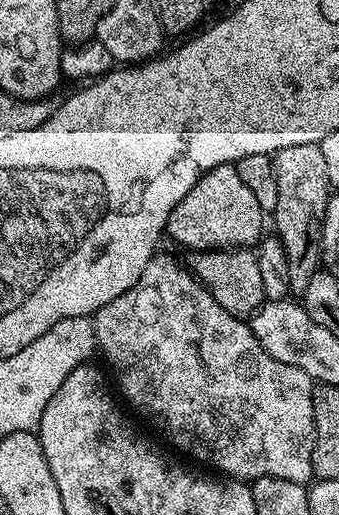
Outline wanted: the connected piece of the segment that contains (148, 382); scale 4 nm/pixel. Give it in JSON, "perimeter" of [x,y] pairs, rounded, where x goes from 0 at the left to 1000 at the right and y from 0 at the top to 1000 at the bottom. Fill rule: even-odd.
{"perimeter":[[[484,487],[463,489],[460,497],[442,503],[442,511],[431,511],[431,526],[407,534],[407,550],[395,550],[395,557],[348,573],[348,581],[324,581],[313,596],[301,596],[277,610],[283,668],[292,683],[298,687],[307,683],[310,697],[345,717],[342,740],[354,746],[357,763],[351,769],[357,773],[366,769],[419,808],[437,810],[440,821],[510,864],[504,866],[510,874],[534,872],[537,878],[558,880],[572,893],[617,903],[625,909],[617,913],[646,915],[676,928],[717,930],[732,938],[752,934],[758,926],[855,930],[882,942],[917,936],[926,926],[920,885],[932,866],[932,816],[920,788],[923,736],[879,713],[850,711],[802,695],[752,654],[740,629],[729,621],[693,616],[678,604],[667,604],[667,596],[655,596],[643,581],[619,573],[611,557],[534,509],[531,515],[501,493]]]}

